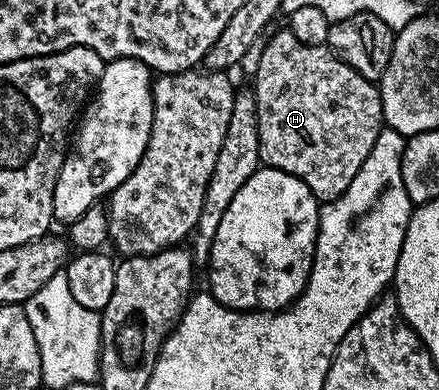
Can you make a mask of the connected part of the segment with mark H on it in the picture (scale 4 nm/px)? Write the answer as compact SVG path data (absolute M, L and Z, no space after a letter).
M288 27L278 30L272 38L270 37L263 42L263 45L265 44L264 50L262 50L263 45L259 50L259 53L261 53L260 58L256 61L256 85L254 84L256 106L258 107L260 160L267 168L281 169L290 175L294 175L302 183L306 183L306 187L310 187L312 194L321 202L327 203L338 199L342 195L342 191L346 191L346 187L350 187L350 183L354 179L354 175L358 175L362 163L366 163L366 155L370 155L370 151L374 147L374 139L378 139L380 130L385 128L380 90L373 82L362 79L362 75L358 75L358 71L354 71L346 63L342 63L342 59L338 59L327 45L307 45L302 43L292 34L291 28Z

